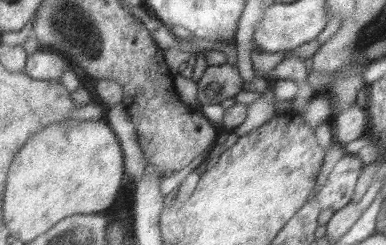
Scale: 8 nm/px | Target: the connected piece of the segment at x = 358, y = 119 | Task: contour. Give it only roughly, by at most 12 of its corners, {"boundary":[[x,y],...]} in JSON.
{"boundary":[[357,104],[330,123],[343,146],[367,136],[368,113]]}

